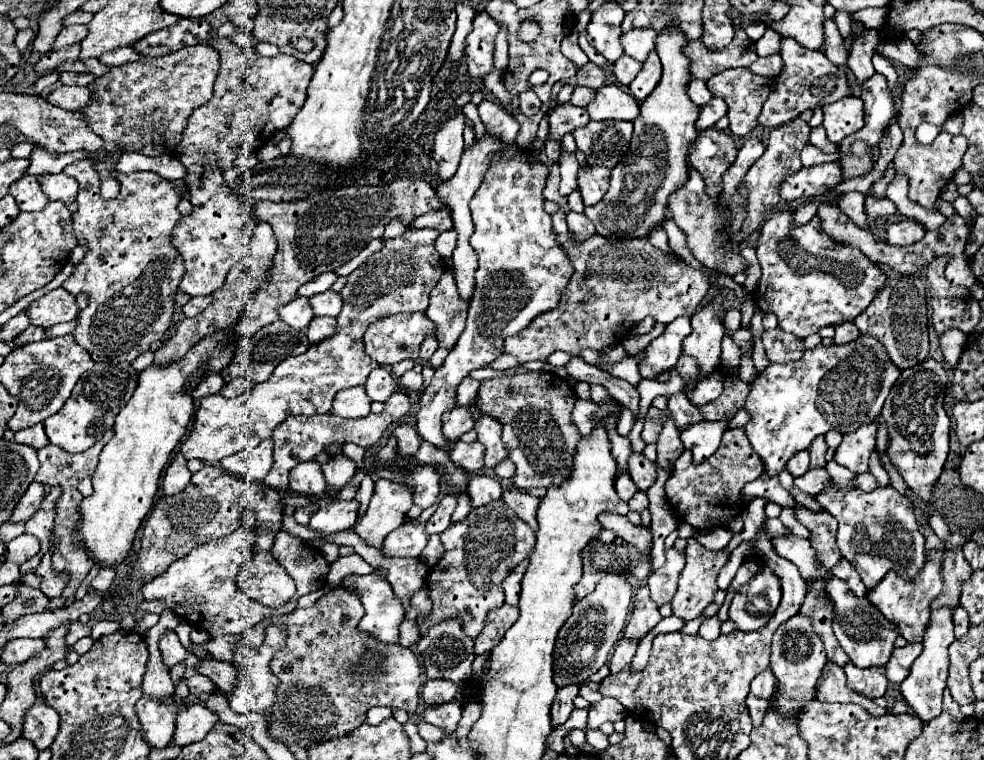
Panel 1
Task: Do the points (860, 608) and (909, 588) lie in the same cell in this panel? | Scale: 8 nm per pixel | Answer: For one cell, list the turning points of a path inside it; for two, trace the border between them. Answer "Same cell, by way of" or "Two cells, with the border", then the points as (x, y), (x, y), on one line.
Two cells, with the border (866, 598), (890, 623), (897, 627), (899, 636)

